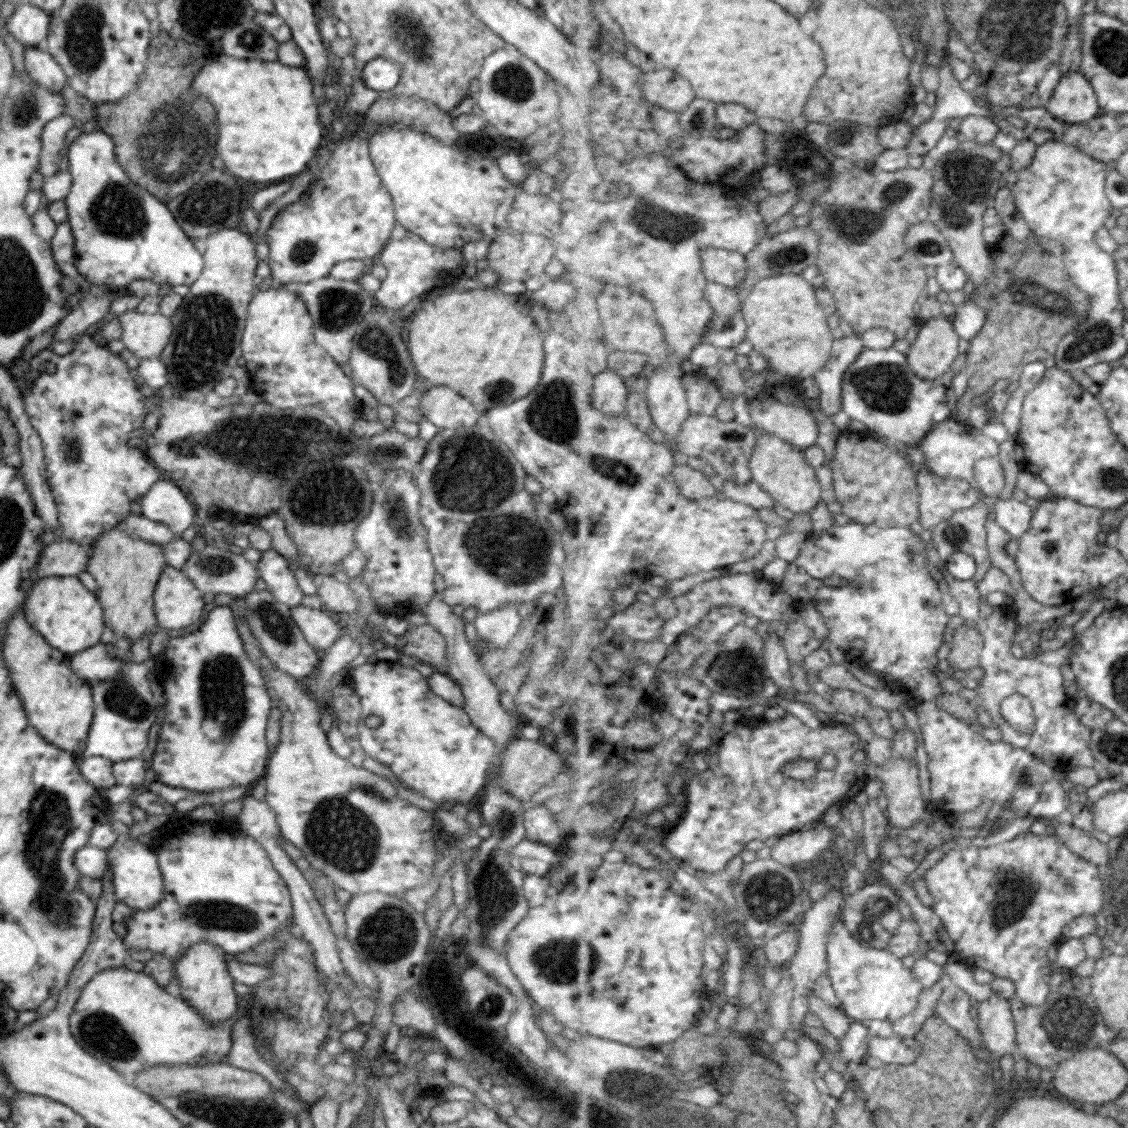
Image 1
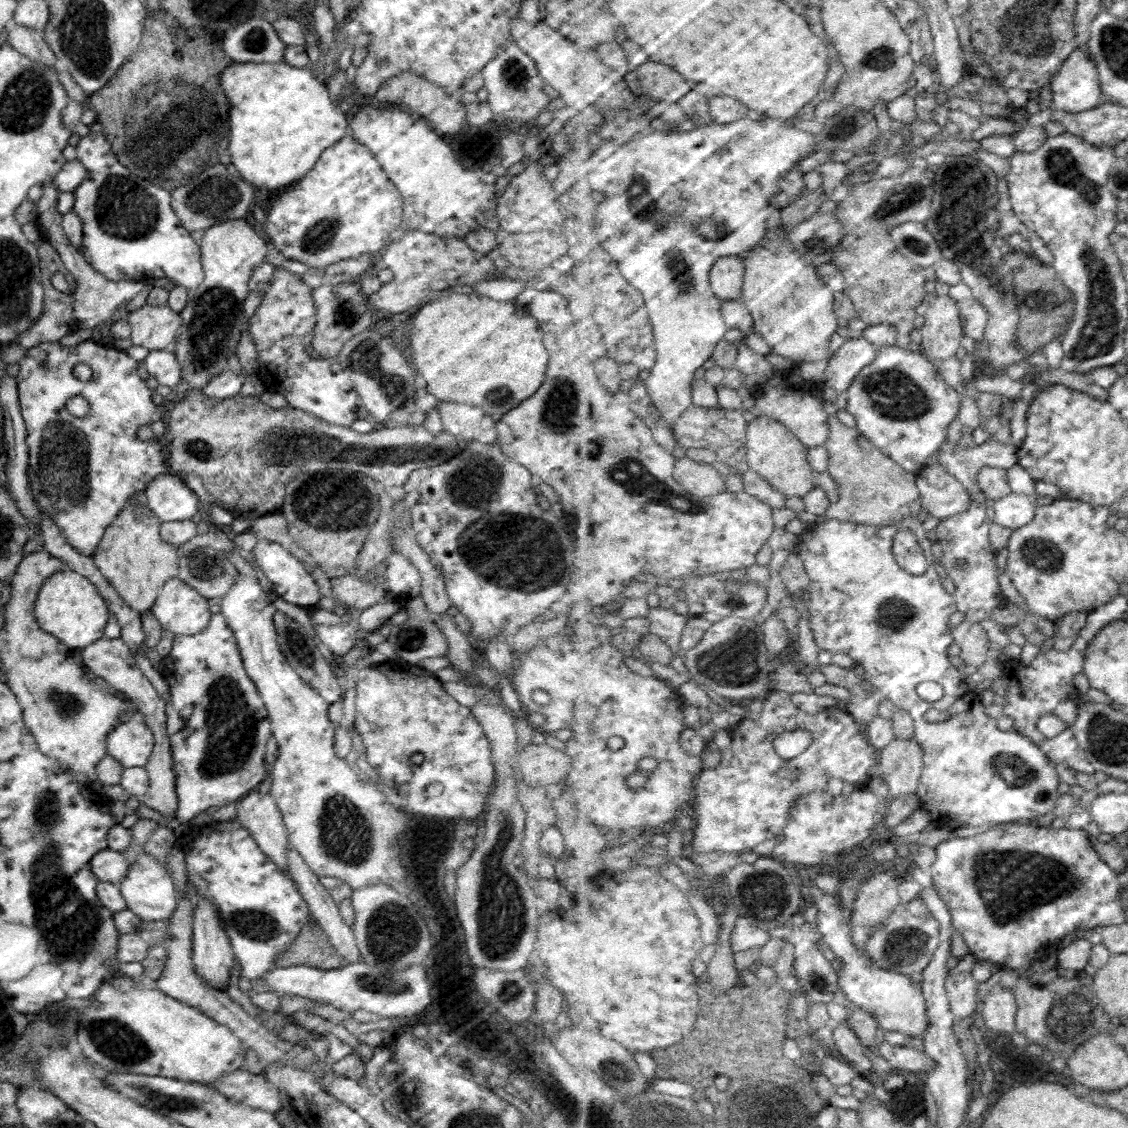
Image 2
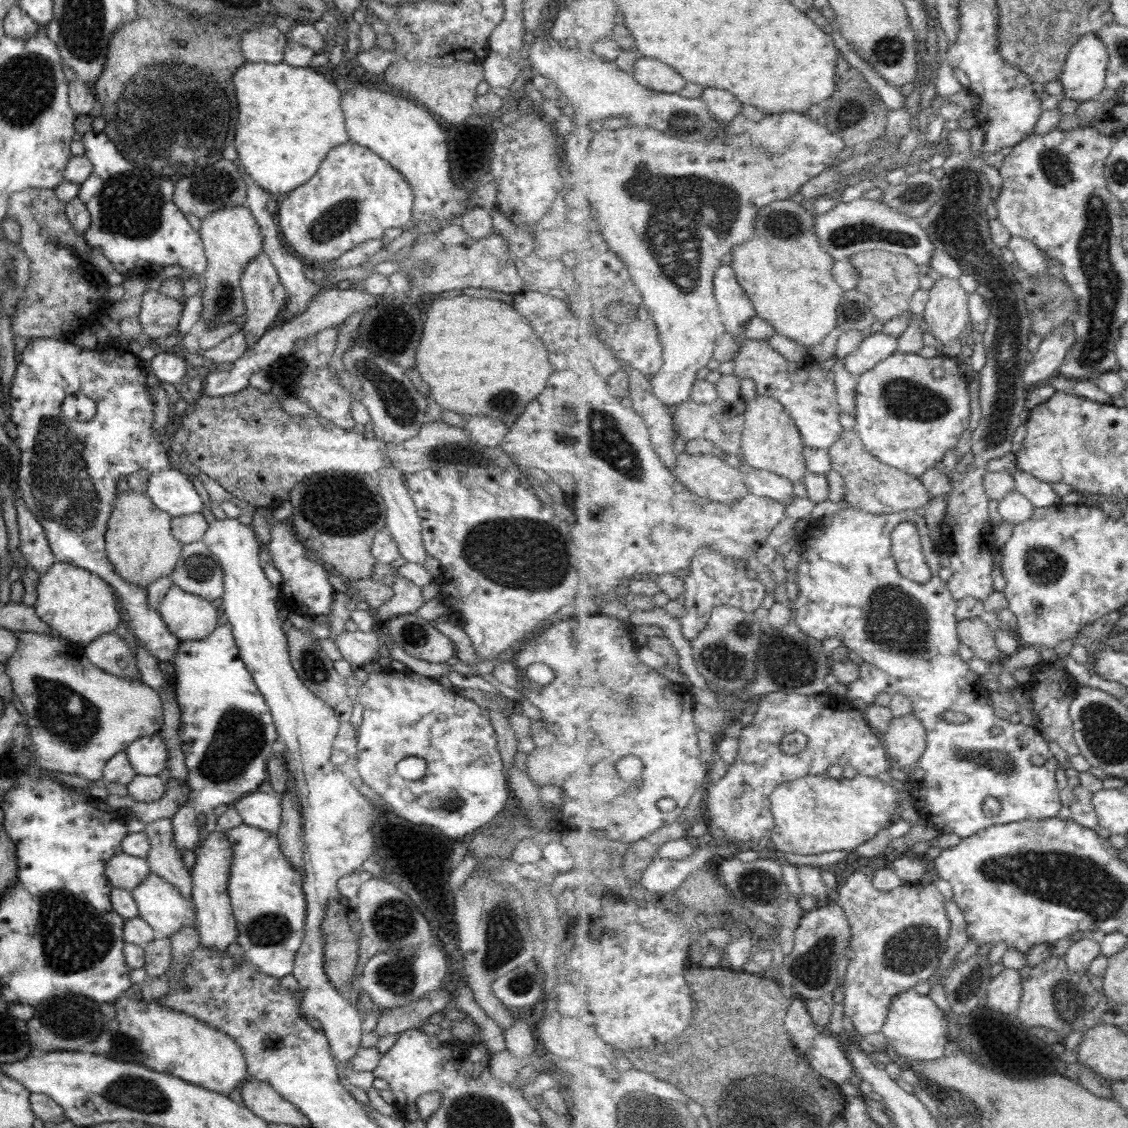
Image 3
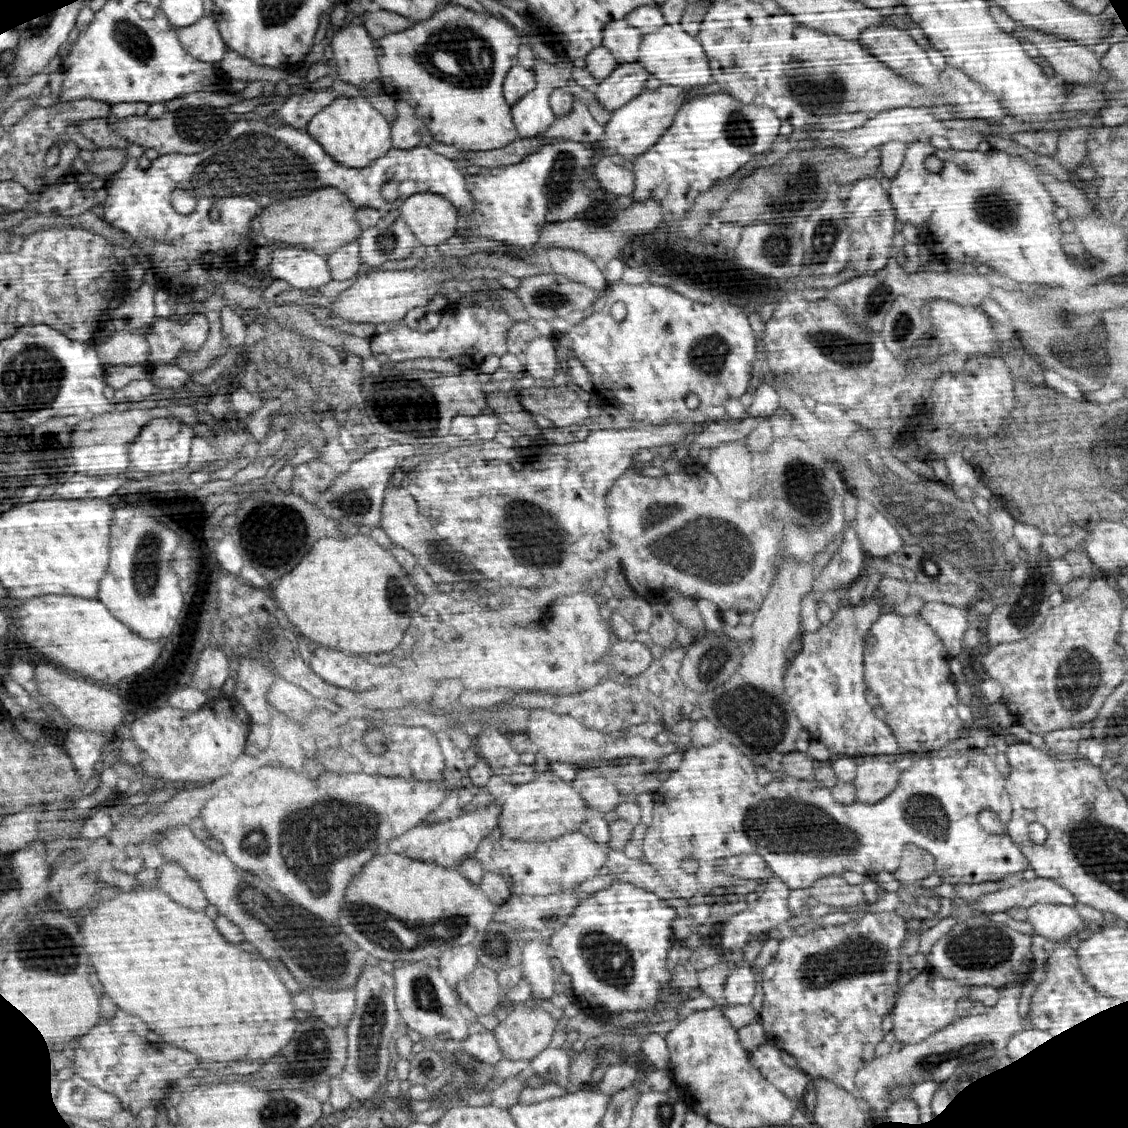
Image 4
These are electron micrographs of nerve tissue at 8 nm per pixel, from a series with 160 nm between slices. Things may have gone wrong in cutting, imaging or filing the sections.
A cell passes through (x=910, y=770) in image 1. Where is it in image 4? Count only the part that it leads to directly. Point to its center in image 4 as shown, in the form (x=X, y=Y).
(x=875, y=780)

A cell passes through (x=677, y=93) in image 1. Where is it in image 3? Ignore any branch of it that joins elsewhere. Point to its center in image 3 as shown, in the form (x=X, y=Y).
(x=661, y=77)

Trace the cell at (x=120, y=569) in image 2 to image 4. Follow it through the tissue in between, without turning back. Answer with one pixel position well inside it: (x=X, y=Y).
(x=324, y=219)

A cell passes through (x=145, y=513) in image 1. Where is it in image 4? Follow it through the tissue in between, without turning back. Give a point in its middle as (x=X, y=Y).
(x=303, y=268)

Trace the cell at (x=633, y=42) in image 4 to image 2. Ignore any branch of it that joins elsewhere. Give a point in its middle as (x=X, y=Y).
(x=107, y=866)

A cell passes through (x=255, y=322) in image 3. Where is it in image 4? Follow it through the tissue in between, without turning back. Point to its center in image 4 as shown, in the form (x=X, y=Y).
(x=164, y=443)

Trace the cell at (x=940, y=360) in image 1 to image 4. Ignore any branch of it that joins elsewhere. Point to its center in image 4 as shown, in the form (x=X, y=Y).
(x=526, y=1032)

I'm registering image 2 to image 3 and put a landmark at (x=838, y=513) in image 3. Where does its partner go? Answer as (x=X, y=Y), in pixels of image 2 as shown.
(x=838, y=513)

